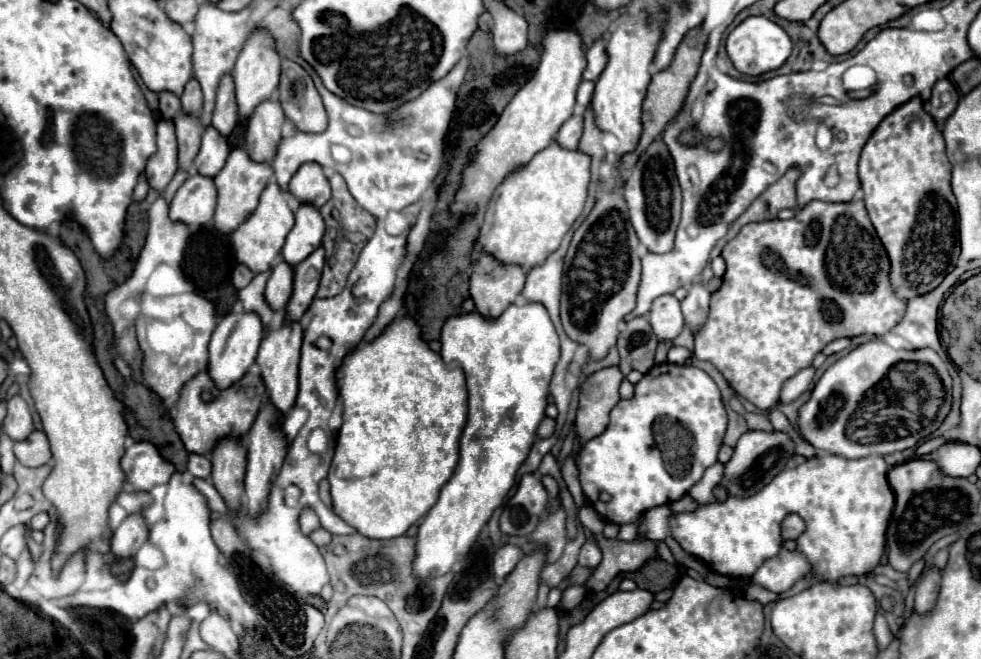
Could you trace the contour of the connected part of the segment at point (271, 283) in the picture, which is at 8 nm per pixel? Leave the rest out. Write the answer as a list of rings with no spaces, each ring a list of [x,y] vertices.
[[[280,261],[272,273],[270,273],[270,279],[266,283],[266,303],[270,305],[272,311],[280,311],[286,307],[290,295],[292,295],[292,275],[294,275],[294,269]]]

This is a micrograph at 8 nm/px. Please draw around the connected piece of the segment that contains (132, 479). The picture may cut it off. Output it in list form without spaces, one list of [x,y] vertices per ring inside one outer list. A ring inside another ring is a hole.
[[[140,441],[126,449],[122,457],[122,471],[126,475],[126,483],[130,483],[136,491],[152,491],[154,485],[166,483],[172,477],[174,467],[160,457],[152,443]]]

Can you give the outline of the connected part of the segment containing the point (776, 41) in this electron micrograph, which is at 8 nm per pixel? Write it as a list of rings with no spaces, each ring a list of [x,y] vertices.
[[[758,15],[744,19],[726,39],[726,51],[734,67],[744,75],[760,75],[778,69],[792,53],[792,41],[788,33],[774,21]]]

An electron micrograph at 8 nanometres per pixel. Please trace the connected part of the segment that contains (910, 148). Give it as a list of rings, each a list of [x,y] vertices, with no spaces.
[[[914,97],[900,105],[876,127],[862,149],[858,177],[868,217],[890,259],[890,283],[896,297],[912,299],[932,293],[952,269],[950,257],[958,243],[958,211],[956,199],[950,191],[950,161],[946,157],[946,145],[934,119],[924,111],[922,99]]]

